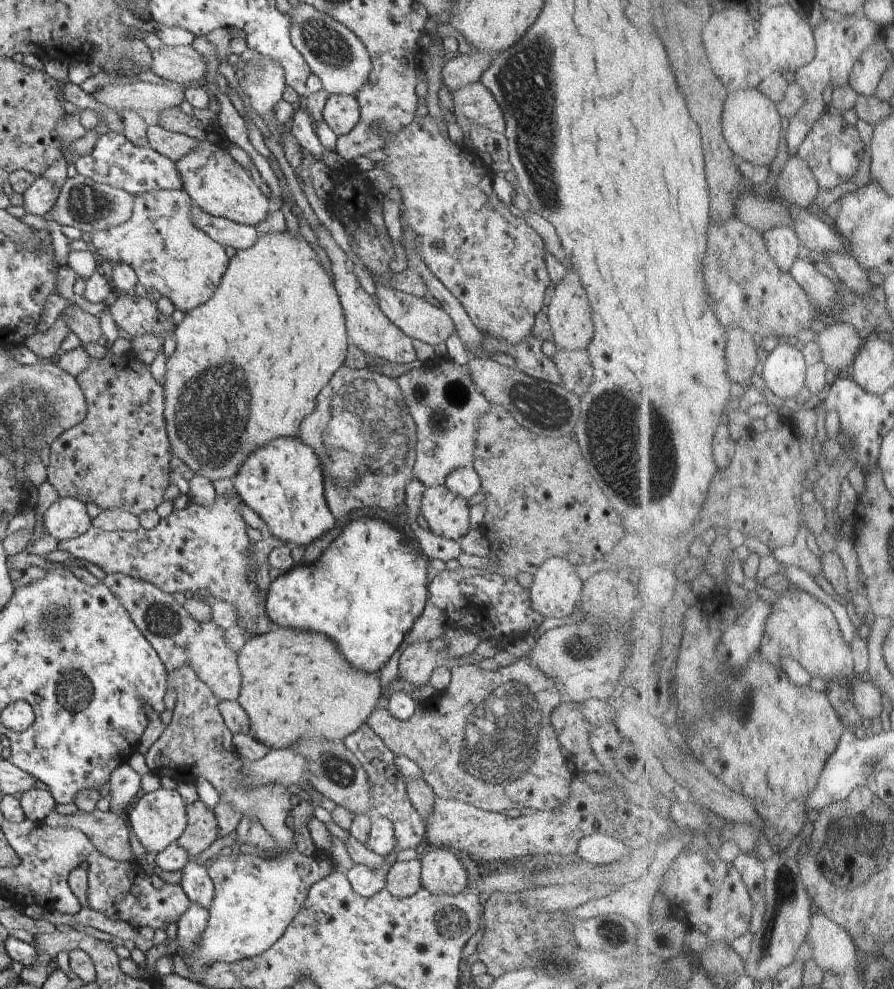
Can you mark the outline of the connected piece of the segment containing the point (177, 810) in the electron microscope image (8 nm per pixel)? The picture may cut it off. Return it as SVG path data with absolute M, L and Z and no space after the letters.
M161 787L155 792L140 795L140 800L136 802L136 806L130 812L128 823L147 853L160 853L170 844L177 843L178 838L182 837L182 832L186 830L186 805L184 805L177 790L166 790L166 788Z

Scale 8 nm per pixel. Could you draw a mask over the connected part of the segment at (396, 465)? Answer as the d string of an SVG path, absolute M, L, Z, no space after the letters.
M342 366L333 376L330 382L328 382L328 385L318 394L318 400L317 400L317 406L314 408L313 412L310 412L309 416L305 417L305 420L303 421L303 424L301 425L301 428L304 428L306 432L304 434L308 434L308 440L306 440L306 444L310 446L314 450L314 453L316 453L316 456L318 456L318 460L320 460L320 464L322 464L322 476L324 476L324 498L328 504L328 508L330 510L330 513L336 520L339 520L342 518L342 516L346 516L346 514L350 514L350 512L354 512L354 510L359 510L361 508L369 508L372 509L376 507L376 502L378 502L378 508L384 509L385 512L388 514L392 514L393 516L400 516L400 514L407 514L407 513L400 513L398 509L401 506L401 510L407 511L406 507L406 488L408 487L408 484L412 482L414 479L414 472L413 468L409 468L406 466L408 464L408 454L410 454L410 448L412 446L417 446L416 445L416 436L417 436L417 426L415 424L415 420L408 414L408 411L406 410L406 404L404 404L404 396L402 396L402 392L400 392L400 388L398 388L398 385L396 384L396 381L392 378L389 378L387 376L384 376L384 374L378 372L378 373L373 373L368 370L368 367L362 368L362 370L351 370L347 367Z

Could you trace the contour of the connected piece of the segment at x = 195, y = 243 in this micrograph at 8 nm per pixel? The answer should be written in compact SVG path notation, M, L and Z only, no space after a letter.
M154 190L134 195L130 220L120 226L90 232L90 249L111 265L125 263L134 270L138 284L157 290L183 313L208 302L229 264L225 247L210 239L192 222L193 201L183 190Z

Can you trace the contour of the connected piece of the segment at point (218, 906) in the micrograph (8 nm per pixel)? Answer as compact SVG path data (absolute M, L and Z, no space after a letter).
M297 849L286 850L284 854L274 858L246 856L240 853L238 856L217 856L210 859L205 866L213 883L214 899L208 910L209 918L206 927L200 934L202 938L198 938L198 948L187 958L211 965L220 962L232 964L263 954L284 934L286 926L304 906L308 890L316 882L331 874L332 870L337 869L335 864L336 862L327 854L316 851L312 856L306 856Z

